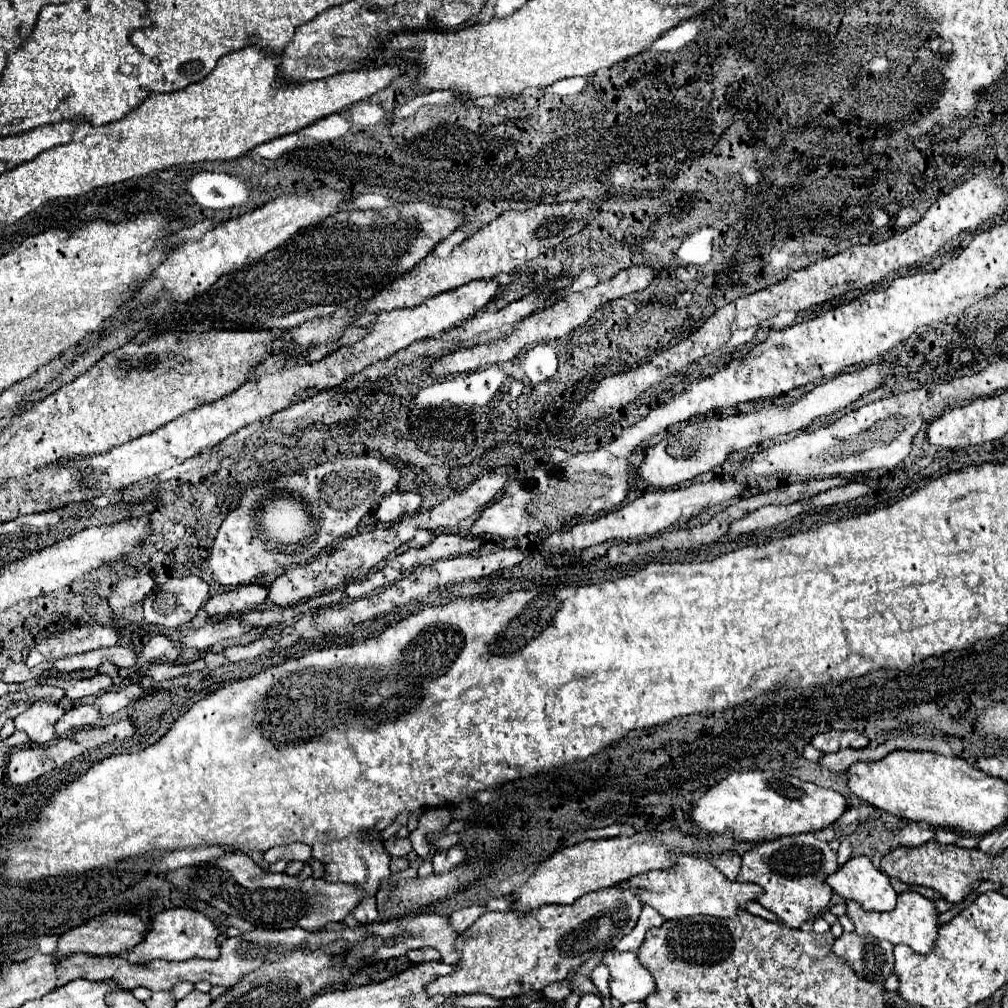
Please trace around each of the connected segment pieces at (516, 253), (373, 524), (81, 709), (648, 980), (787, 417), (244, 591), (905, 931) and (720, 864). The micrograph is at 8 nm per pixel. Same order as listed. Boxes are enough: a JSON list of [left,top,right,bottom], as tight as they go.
[[307,201,591,362],[358,503,419,533],[55,705,101,737],[603,953,655,1003],[639,361,895,489],[205,583,267,617],[847,891,937,953],[713,851,741,879]]

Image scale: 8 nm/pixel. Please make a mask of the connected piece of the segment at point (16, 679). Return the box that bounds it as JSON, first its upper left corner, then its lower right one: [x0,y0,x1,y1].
[3,661,57,683]

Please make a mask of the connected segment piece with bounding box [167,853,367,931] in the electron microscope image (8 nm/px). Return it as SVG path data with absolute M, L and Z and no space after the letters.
M233 853L217 861L183 867L171 871L167 879L183 891L193 891L199 899L219 911L241 917L257 927L265 925L267 929L289 929L297 925L305 931L319 931L325 925L339 925L367 895L359 885L331 883L315 877L299 879L297 875L265 871L245 853Z

